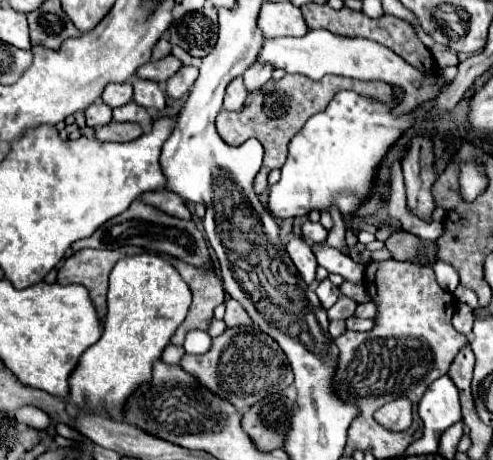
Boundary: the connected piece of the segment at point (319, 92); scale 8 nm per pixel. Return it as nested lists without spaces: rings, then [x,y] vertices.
[[[286,75],[280,81],[272,83],[272,87],[266,91],[266,113],[264,117],[258,117],[258,93],[250,93],[244,107],[240,111],[228,113],[228,111],[220,111],[216,117],[216,131],[222,137],[224,143],[230,145],[240,145],[250,137],[256,137],[262,145],[264,145],[264,163],[262,169],[258,171],[256,179],[254,179],[254,191],[260,195],[262,191],[266,191],[268,187],[268,173],[272,169],[280,169],[288,157],[288,143],[290,139],[304,127],[306,119],[310,119],[314,113],[320,113],[326,109],[326,105],[332,101],[332,97],[338,91],[356,91],[358,95],[364,97],[372,97],[378,99],[380,103],[390,103],[396,99],[398,89],[388,85],[388,83],[362,83],[356,79],[348,79],[348,77],[338,77],[338,75],[326,75],[320,81],[312,81],[306,75]]]

